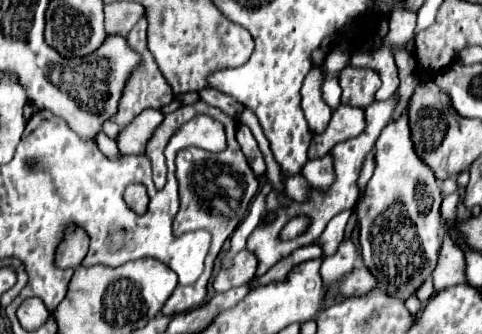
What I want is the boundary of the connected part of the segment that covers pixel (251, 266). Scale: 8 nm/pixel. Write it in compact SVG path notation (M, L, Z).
M242 250L240 254L236 254L232 268L222 268L220 270L220 274L214 280L214 288L219 293L223 293L236 288L236 286L242 286L256 274L256 268L258 268L256 256L252 252L248 252L248 250Z

